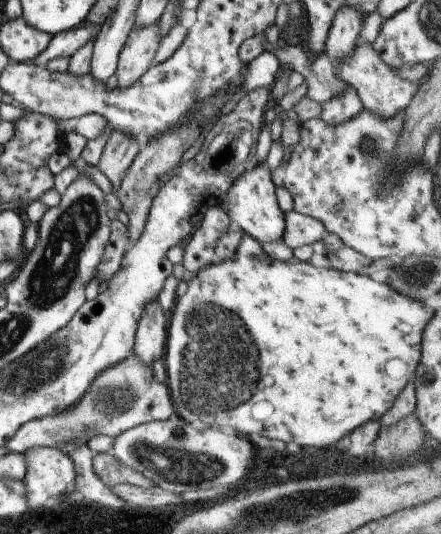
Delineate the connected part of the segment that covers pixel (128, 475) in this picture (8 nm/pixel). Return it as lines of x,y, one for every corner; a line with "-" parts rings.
110,452
93,453
92,471
107,489
121,483
140,489
148,489
154,485
147,477
141,476
127,465
122,465

